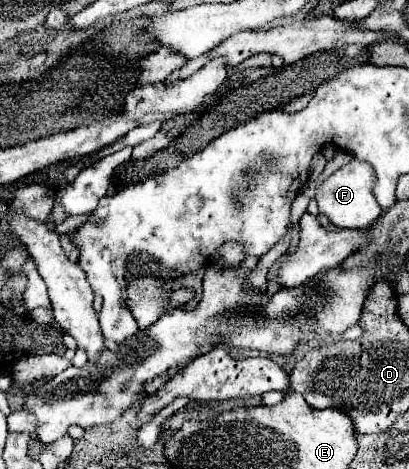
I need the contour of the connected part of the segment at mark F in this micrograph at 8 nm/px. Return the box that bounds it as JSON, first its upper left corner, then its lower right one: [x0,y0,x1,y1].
[315,160,381,228]

